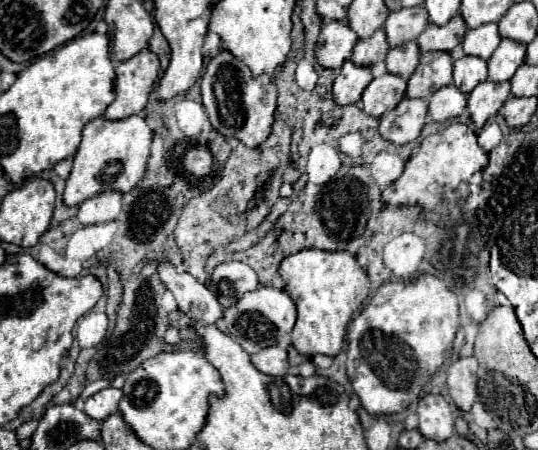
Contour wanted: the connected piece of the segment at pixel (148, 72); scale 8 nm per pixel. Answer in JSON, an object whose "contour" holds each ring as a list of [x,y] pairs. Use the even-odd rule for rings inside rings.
{"contour":[[[148,48],[126,62],[118,62],[114,80],[116,100],[106,108],[104,118],[124,120],[128,116],[140,114],[158,78],[158,68],[158,56]]]}

